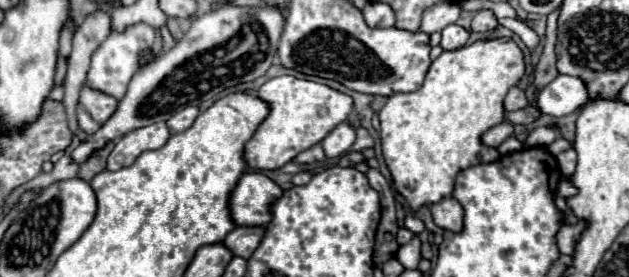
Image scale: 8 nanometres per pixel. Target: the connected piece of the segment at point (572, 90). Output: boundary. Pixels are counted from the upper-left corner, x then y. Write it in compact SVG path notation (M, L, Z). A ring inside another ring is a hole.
M558 75L552 83L548 83L538 95L538 107L542 113L552 117L562 117L588 101L586 83L580 77Z

